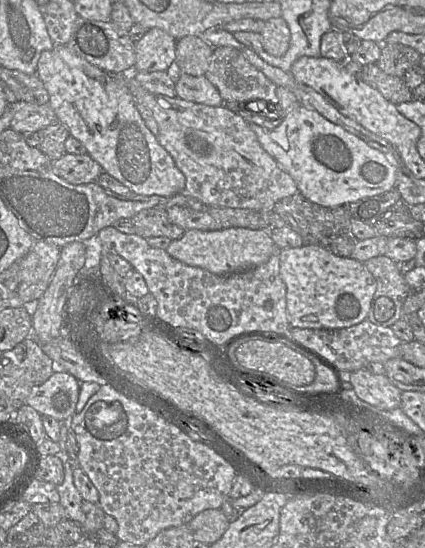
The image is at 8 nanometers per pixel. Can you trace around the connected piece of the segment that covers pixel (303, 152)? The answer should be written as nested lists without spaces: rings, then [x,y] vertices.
[[[292,107],[274,128],[248,124],[262,148],[294,179],[298,191],[316,204],[338,207],[396,188],[396,169],[386,154],[314,109]]]

